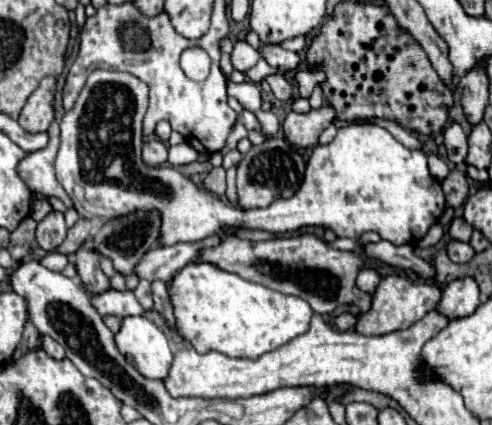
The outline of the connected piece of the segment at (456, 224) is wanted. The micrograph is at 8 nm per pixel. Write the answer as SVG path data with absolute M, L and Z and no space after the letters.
M454 218L450 226L450 236L460 242L468 242L472 236L472 226L464 218Z

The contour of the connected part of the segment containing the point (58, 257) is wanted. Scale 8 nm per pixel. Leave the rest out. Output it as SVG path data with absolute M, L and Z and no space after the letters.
M52 252L52 254L44 256L40 264L46 266L46 268L50 268L50 270L54 270L54 272L62 272L66 268L66 264L68 264L68 256L60 254L60 252Z

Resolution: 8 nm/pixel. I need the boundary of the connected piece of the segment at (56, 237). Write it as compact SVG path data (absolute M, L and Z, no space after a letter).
M52 212L44 220L38 222L36 242L42 250L50 252L50 250L58 248L64 242L64 238L66 238L66 222L64 222L62 212Z

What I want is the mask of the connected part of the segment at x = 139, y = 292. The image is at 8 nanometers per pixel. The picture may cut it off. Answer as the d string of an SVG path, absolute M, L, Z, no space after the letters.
M140 280L138 288L134 290L134 296L136 296L136 300L142 304L144 310L152 310L152 308L154 308L152 290L150 290L150 282L148 282L148 280Z

